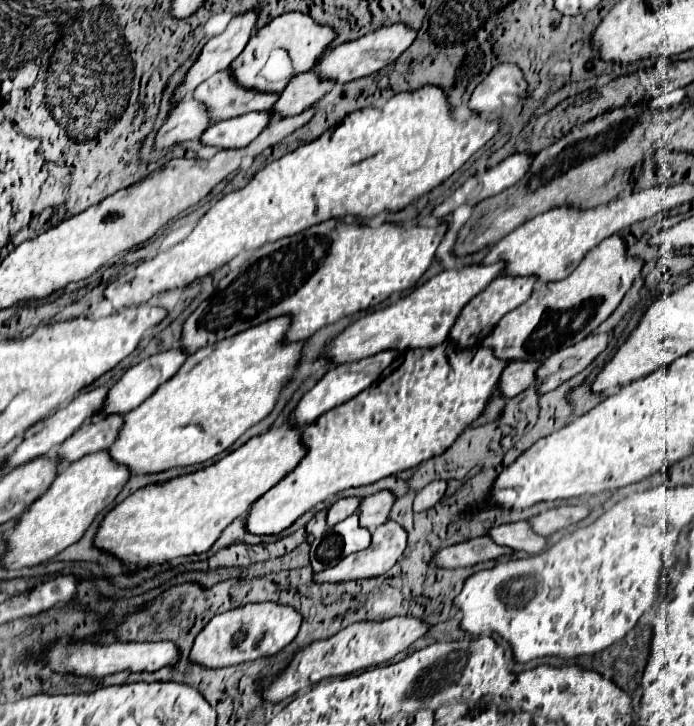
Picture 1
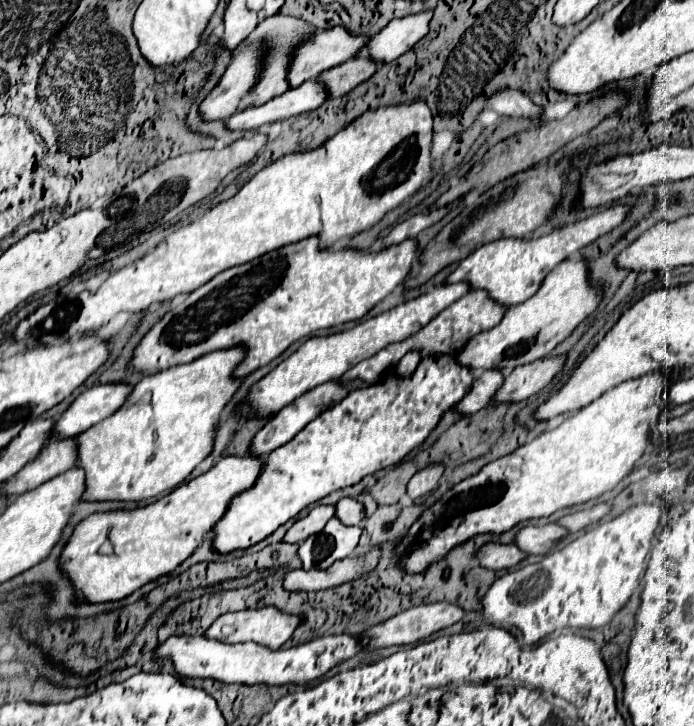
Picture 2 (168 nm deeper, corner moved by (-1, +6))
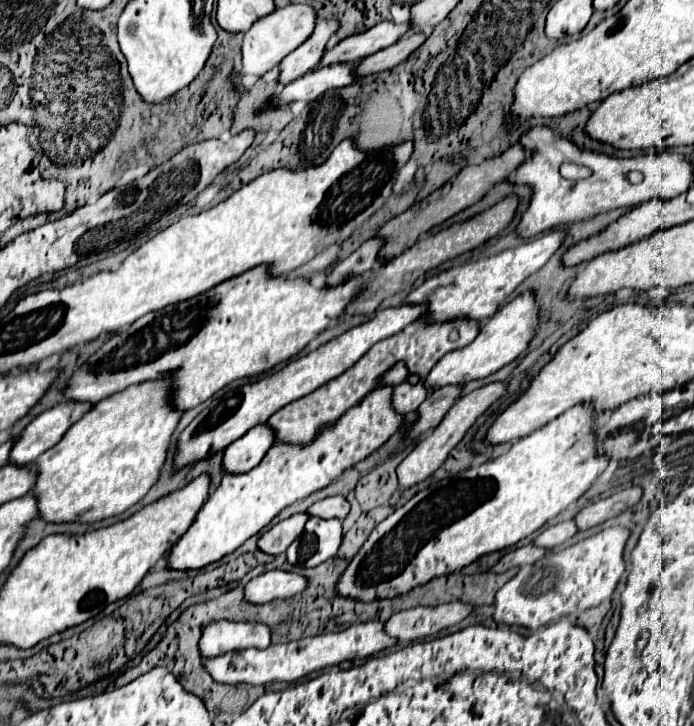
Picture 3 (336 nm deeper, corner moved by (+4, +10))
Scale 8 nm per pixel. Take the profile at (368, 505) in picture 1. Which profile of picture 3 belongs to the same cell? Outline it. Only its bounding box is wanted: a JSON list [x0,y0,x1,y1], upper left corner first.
[307,496,349,520]

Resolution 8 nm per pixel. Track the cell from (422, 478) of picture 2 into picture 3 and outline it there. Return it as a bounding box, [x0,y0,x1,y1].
[397,380,509,490]

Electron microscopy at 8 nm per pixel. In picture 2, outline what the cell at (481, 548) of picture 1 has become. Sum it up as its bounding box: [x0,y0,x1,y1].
[476,544,526,570]

